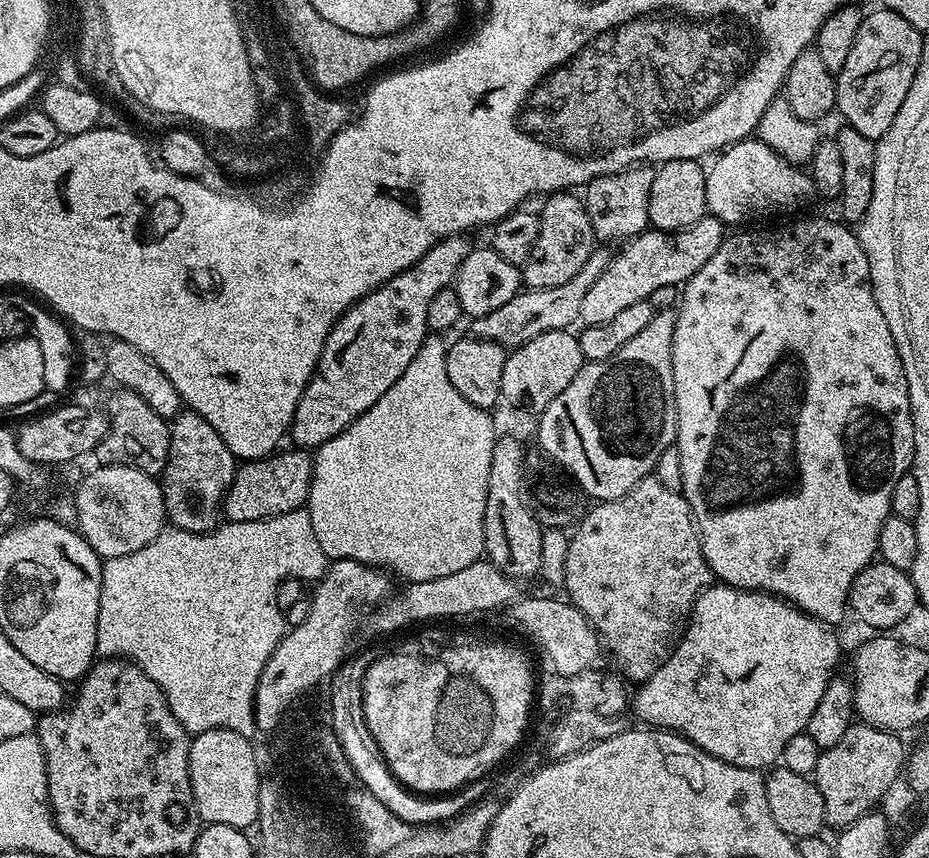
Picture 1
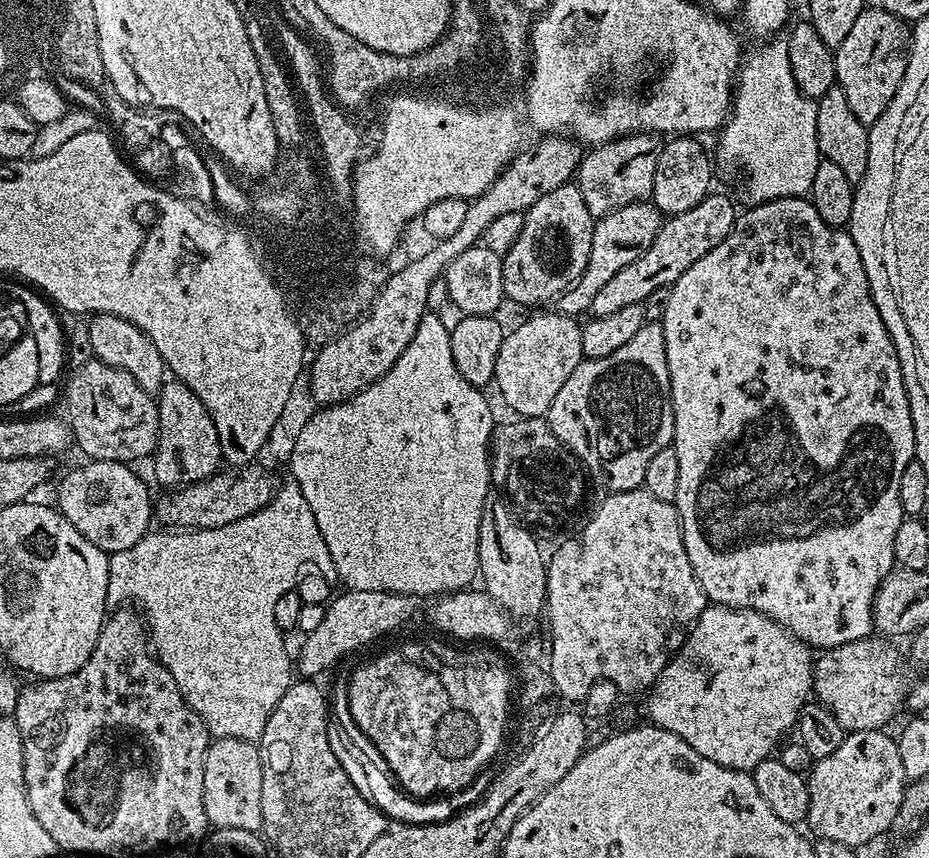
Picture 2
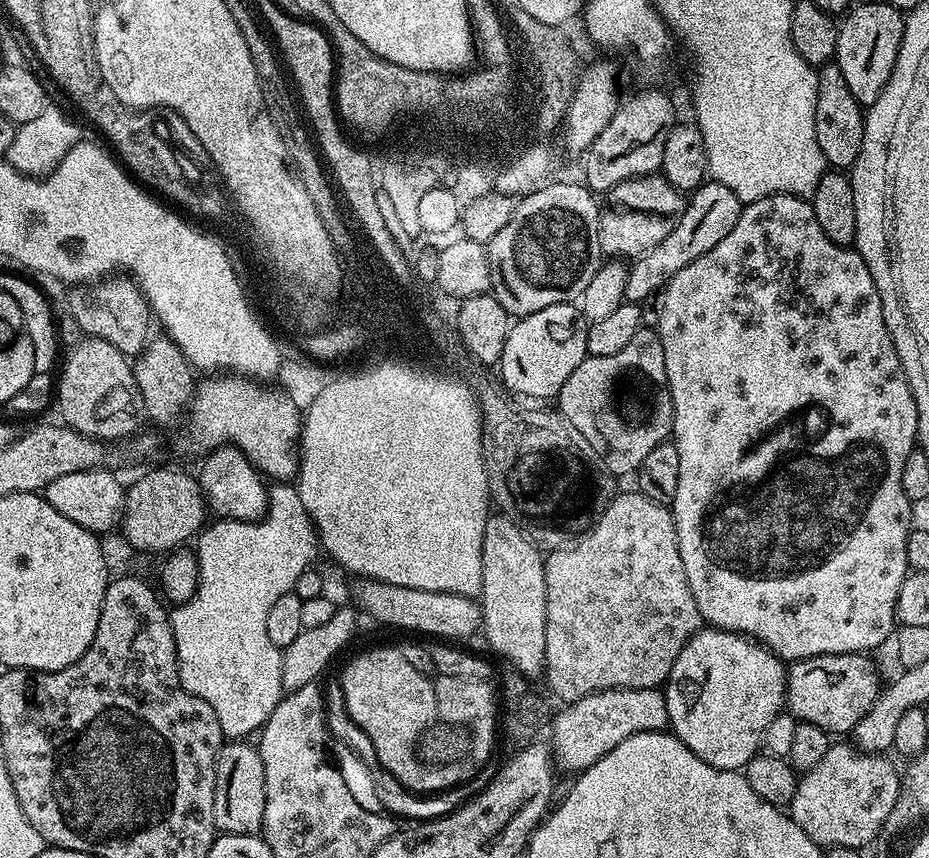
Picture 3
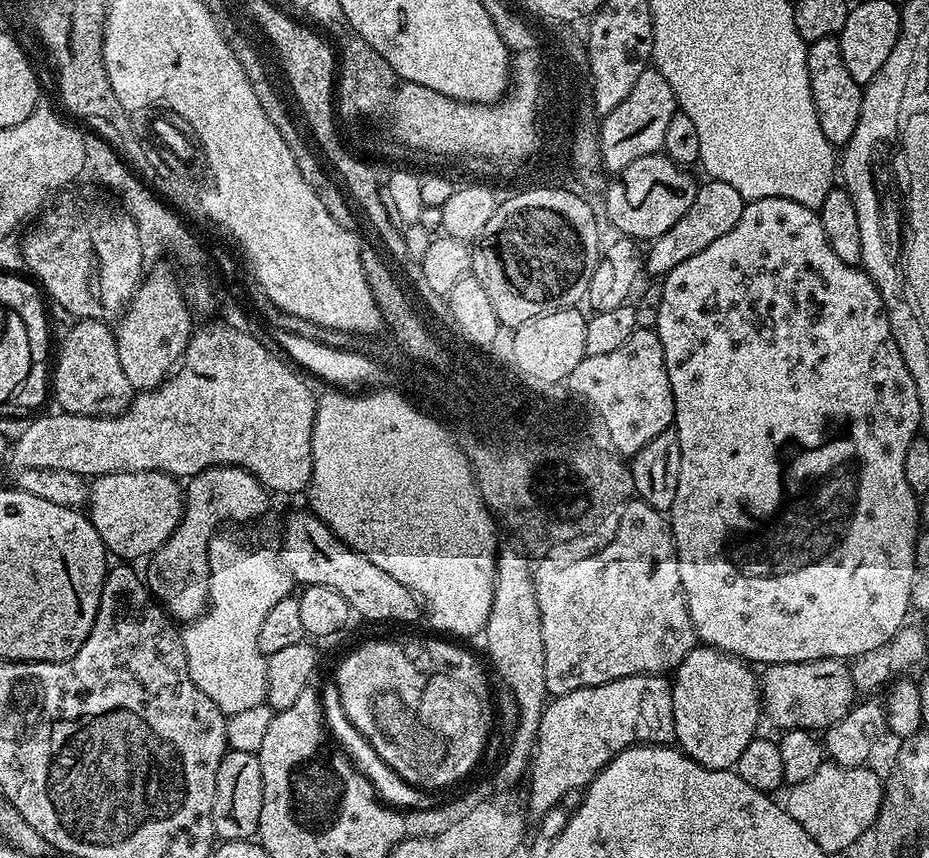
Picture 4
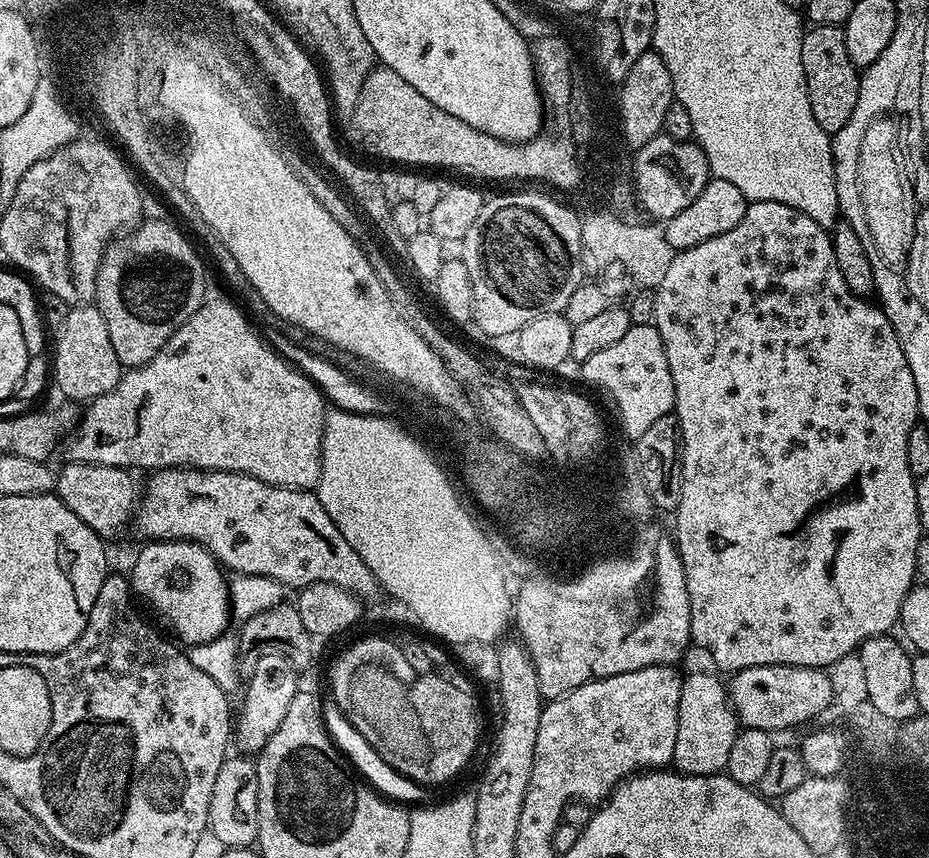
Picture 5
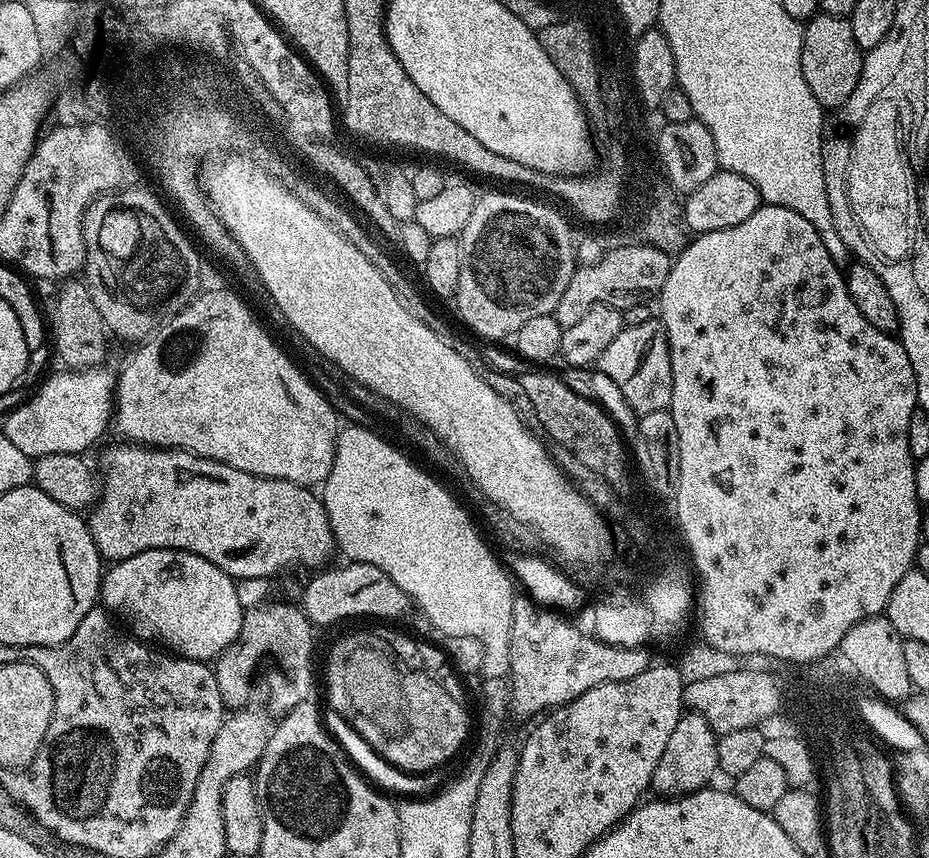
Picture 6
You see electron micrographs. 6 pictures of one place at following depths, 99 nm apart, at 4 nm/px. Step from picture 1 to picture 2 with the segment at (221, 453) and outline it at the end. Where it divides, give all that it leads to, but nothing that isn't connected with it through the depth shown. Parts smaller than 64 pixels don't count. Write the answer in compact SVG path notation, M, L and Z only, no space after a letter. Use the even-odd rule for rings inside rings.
M168 378L155 397L155 402L160 429L151 464L157 482L164 490L179 490L185 484L202 482L217 475L222 468L218 430L198 394L194 394L194 390L190 390L190 386L182 381Z

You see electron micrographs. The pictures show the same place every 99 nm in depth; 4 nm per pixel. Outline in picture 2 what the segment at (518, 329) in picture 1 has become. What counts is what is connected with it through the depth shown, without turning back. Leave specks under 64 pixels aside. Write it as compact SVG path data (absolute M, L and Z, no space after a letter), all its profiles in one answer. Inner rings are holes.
M641 202L627 204L610 214L599 217L592 226L592 241L590 242L590 262L586 262L586 270L582 270L582 278L574 282L569 292L560 295L558 301L559 311L568 316L583 317L592 307L594 294L622 270L622 266L630 266L634 258L638 258L654 242L662 223L662 213L655 204Z

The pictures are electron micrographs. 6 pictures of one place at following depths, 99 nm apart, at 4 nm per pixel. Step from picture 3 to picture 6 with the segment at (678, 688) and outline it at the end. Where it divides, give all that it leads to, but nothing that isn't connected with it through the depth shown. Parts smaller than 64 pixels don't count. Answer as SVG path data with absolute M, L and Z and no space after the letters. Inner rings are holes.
M691 710L685 711L678 726L674 726L674 734L670 734L670 742L666 742L666 750L662 750L662 758L658 758L651 791L664 798L675 798L709 787L713 783L712 775L718 772L717 739L717 732L712 729L710 722L706 722L706 718Z

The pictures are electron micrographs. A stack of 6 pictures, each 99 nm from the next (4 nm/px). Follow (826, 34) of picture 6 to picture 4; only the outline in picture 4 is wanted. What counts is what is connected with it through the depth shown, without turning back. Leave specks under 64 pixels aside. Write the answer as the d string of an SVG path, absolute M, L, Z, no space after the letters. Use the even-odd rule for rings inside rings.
M827 36L811 41L806 54L806 70L810 74L810 90L814 98L814 110L818 114L818 126L822 126L822 134L826 134L833 146L843 146L850 142L854 126L858 126L858 114L862 114L864 88L854 82L850 70L846 70L846 62L842 62L839 39Z

